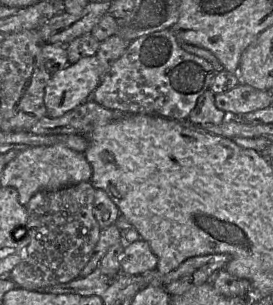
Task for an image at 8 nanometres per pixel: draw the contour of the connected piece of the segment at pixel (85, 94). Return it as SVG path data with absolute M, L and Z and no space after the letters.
M96 55L83 57L55 72L45 88L44 102L47 116L61 117L92 99L92 94L100 82Z

